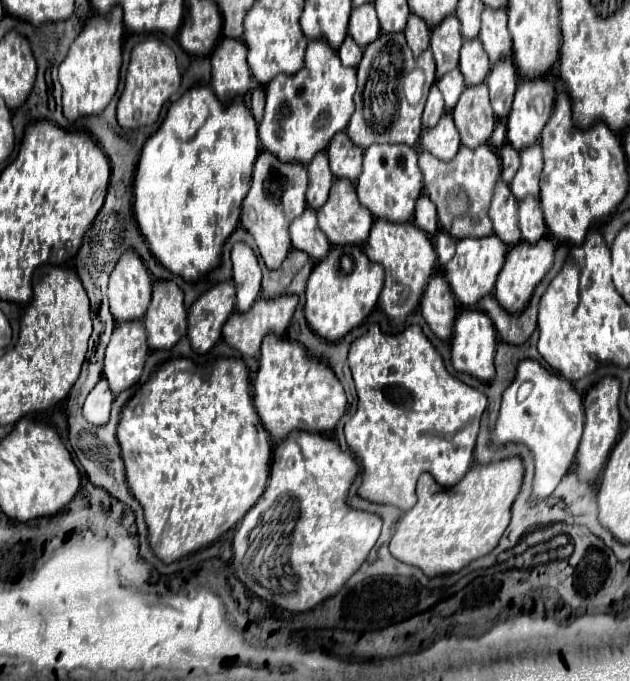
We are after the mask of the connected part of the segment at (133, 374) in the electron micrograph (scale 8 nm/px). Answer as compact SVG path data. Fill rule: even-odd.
M142 319L116 325L104 357L104 379L114 395L132 387L140 379L148 351L150 347Z

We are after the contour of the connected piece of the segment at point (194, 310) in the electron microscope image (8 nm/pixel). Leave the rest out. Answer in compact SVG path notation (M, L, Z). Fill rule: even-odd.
M218 283L202 297L194 301L188 311L188 337L192 341L192 349L200 355L208 353L214 343L220 339L222 325L228 315L234 311L234 283Z

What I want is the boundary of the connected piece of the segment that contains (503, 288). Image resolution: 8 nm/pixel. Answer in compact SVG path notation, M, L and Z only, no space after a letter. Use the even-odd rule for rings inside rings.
M540 239L540 243L524 243L520 241L518 245L514 245L510 249L510 253L506 255L506 263L496 279L496 287L494 287L494 295L498 299L498 303L506 309L514 313L520 313L526 305L528 299L532 297L536 285L544 279L544 275L550 271L554 263L554 243L550 239Z

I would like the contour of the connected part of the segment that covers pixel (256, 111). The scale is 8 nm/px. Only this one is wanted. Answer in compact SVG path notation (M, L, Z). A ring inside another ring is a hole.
M256 87L256 89L250 93L250 109L252 109L254 119L260 121L262 115L264 115L264 89L262 89L262 87Z

